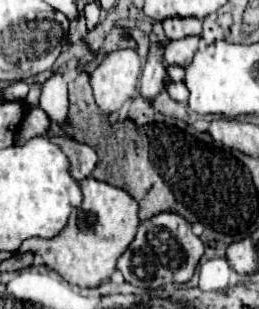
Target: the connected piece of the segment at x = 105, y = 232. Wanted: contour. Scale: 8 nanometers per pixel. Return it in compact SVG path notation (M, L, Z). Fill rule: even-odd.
M95 178L81 180L81 190L81 212L85 212L85 216L69 216L69 224L55 238L25 240L17 254L35 252L43 258L47 268L57 272L69 284L77 284L81 288L97 288L111 278L119 256L133 242L139 226L139 206L125 190L113 188L111 184L101 184Z

